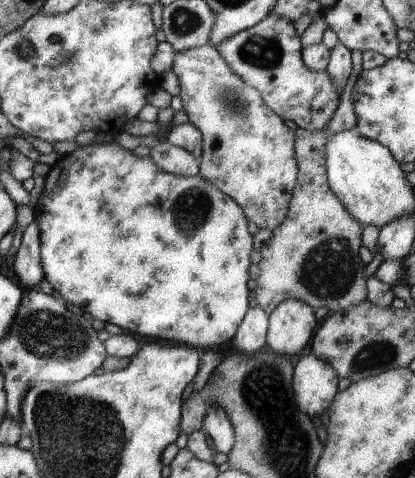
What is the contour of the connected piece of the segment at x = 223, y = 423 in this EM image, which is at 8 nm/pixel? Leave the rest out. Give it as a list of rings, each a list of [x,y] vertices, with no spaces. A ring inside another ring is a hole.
[[[209,408],[207,410],[207,414],[203,418],[202,429],[209,434],[215,453],[227,454],[231,450],[233,442],[235,442],[235,434],[229,418],[225,416],[225,412],[221,408]]]

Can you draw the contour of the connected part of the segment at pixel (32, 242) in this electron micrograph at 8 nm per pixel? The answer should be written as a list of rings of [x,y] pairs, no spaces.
[[[31,220],[22,233],[19,248],[13,258],[13,270],[23,289],[36,288],[43,278],[39,226]]]

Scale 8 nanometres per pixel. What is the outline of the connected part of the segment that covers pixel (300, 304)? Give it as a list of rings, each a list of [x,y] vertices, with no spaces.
[[[285,299],[276,303],[275,308],[268,314],[266,332],[266,346],[281,356],[297,354],[309,342],[314,330],[318,327],[319,320],[313,315],[314,308],[299,299]]]

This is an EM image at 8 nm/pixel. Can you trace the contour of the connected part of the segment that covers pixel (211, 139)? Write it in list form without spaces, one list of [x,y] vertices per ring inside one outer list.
[[[208,42],[199,48],[174,52],[172,70],[179,83],[183,112],[202,134],[198,175],[239,204],[243,216],[257,228],[270,231],[279,228],[287,216],[296,181],[293,130],[263,104],[255,88],[243,84],[231,72]]]

